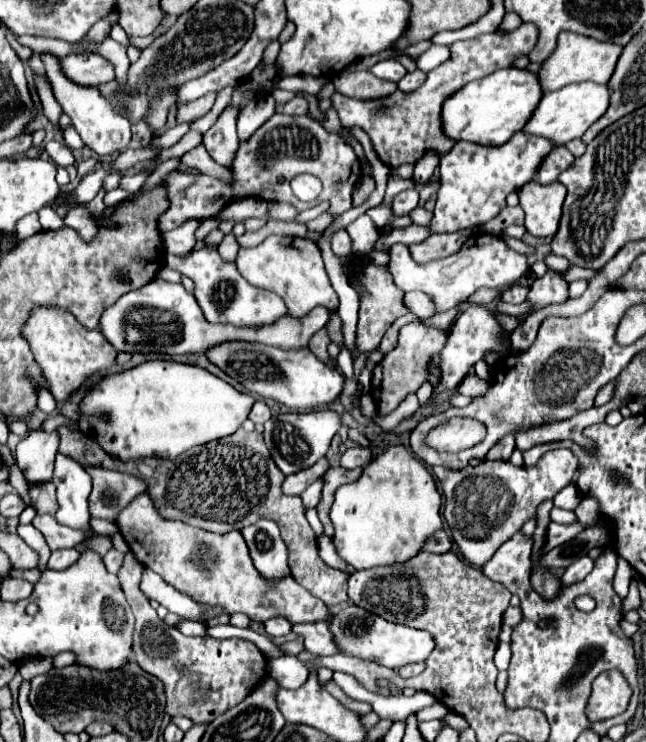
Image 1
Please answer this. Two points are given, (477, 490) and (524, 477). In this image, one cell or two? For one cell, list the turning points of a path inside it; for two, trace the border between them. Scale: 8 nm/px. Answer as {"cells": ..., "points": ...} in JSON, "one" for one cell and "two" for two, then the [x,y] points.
{"cells":"one","points":[[489,481]]}

